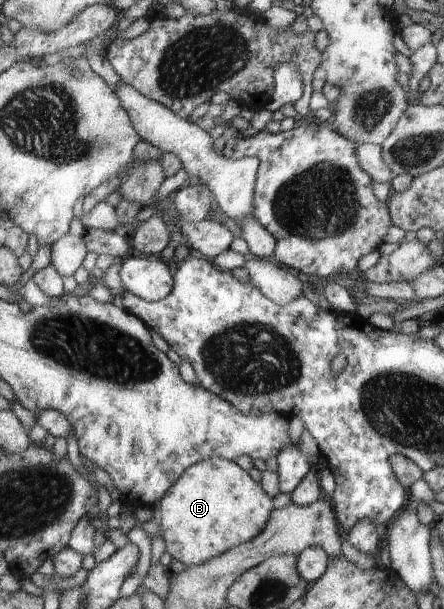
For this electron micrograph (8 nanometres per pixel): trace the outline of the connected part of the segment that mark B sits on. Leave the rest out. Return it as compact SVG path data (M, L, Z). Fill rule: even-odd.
M212 457L190 466L161 498L157 509L157 521L161 537L165 542L165 550L174 560L180 560L189 567L205 563L214 556L228 551L229 548L236 547L240 543L248 543L260 535L271 518L272 497L236 462L230 462L224 457Z

